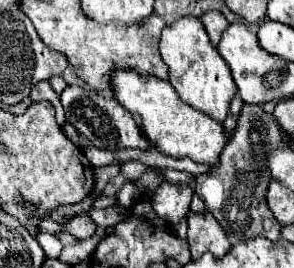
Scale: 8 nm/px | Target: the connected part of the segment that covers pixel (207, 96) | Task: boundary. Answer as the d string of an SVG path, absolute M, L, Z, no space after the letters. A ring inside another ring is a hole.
M194 16L182 18L162 30L160 40L160 56L164 64L168 66L168 82L174 86L178 96L198 108L204 110L208 116L212 116L218 122L224 122L230 110L230 102L236 96L238 88L232 80L232 74L228 72L228 64L224 64L222 56L216 52L216 48L210 44L208 34L204 32L204 26Z

